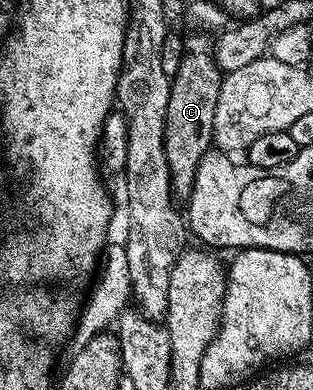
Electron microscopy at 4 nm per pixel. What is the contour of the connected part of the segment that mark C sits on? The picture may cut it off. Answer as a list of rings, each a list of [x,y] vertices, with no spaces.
[[[190,32],[185,37],[183,63],[179,63],[179,71],[175,71],[169,83],[165,116],[165,150],[173,191],[181,199],[188,198],[192,192],[199,163],[213,145],[215,103],[219,103],[219,87],[223,76],[215,63],[213,42],[214,38],[208,32]]]

